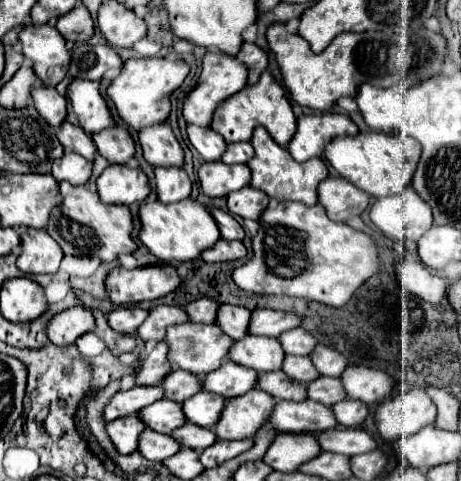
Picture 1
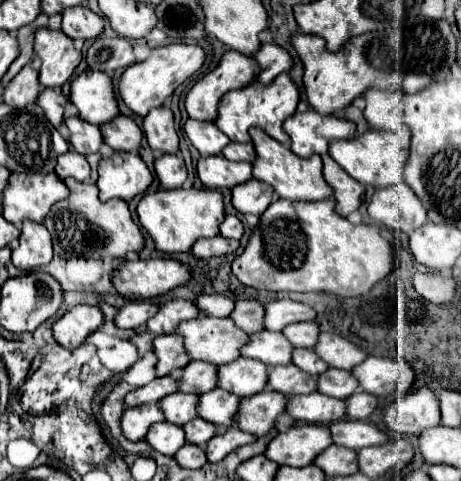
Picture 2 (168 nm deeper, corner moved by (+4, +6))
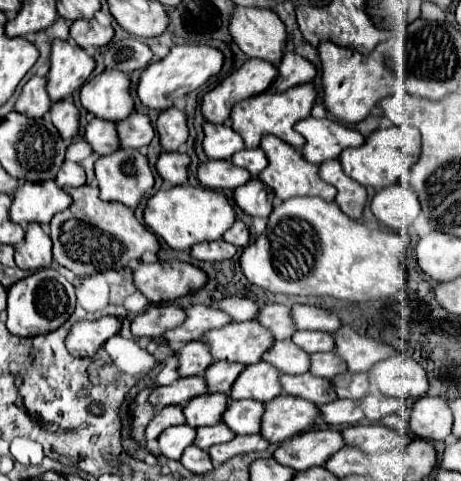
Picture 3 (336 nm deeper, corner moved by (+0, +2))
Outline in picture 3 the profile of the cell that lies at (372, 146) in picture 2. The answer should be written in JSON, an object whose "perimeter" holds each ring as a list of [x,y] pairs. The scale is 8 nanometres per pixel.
{"perimeter":[[[391,125],[387,129],[377,129],[373,131],[367,141],[361,147],[347,147],[339,161],[341,167],[345,171],[345,175],[349,175],[351,179],[355,179],[361,185],[369,185],[375,189],[383,189],[385,185],[393,185],[399,183],[403,177],[407,177],[409,169],[413,167],[413,163],[419,159],[421,153],[421,135],[415,127],[397,127]]]}

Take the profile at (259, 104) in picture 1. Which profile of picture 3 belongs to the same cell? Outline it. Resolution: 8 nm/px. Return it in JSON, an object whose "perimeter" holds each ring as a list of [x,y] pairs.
{"perimeter":[[[301,85],[301,87],[297,87],[293,91],[285,91],[285,93],[267,91],[267,93],[261,93],[257,97],[249,97],[249,99],[243,99],[241,103],[237,103],[231,111],[231,123],[233,123],[231,127],[243,137],[245,147],[249,147],[249,149],[259,147],[261,137],[269,133],[269,135],[277,135],[279,139],[283,139],[285,143],[289,143],[291,147],[301,151],[305,145],[305,137],[299,135],[293,129],[293,125],[311,115],[315,99],[317,99],[317,89],[313,85]]]}

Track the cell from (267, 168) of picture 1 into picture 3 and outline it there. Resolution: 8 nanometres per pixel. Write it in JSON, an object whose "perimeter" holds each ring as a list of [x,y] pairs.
{"perimeter":[[[265,135],[261,139],[261,149],[265,151],[269,165],[265,167],[265,171],[261,171],[259,179],[273,189],[273,193],[285,201],[291,197],[321,197],[325,201],[333,201],[337,195],[337,189],[333,189],[333,185],[321,181],[321,177],[317,177],[317,165],[309,163],[299,151],[295,151],[291,145],[287,145],[285,141],[273,137],[273,135]]]}

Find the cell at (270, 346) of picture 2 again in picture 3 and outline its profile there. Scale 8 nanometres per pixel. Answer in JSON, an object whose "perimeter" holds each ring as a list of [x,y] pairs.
{"perimeter":[[[275,341],[273,347],[267,353],[263,353],[263,361],[271,363],[287,375],[301,375],[307,373],[311,367],[309,353],[299,349],[293,341]]]}

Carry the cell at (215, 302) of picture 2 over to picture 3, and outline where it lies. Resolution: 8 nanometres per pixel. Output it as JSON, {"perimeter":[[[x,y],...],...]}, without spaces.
{"perimeter":[[[227,297],[219,301],[219,307],[221,311],[229,313],[235,321],[257,319],[257,313],[259,313],[259,303],[249,297]]]}

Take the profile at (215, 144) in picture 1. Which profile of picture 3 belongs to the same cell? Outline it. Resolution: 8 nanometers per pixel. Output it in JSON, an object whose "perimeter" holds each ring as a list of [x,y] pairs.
{"perimeter":[[[205,121],[203,123],[205,139],[203,139],[203,149],[209,159],[231,159],[237,151],[245,149],[243,139],[237,137],[231,125],[215,125]]]}

